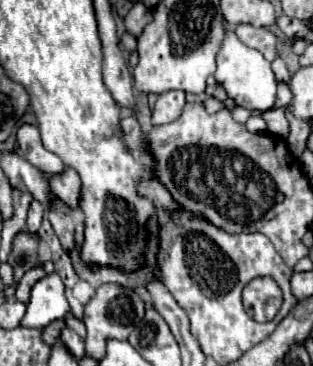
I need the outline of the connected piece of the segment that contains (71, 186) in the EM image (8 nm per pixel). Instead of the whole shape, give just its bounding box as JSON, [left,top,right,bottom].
[44,169,80,209]

